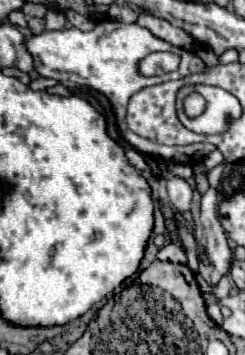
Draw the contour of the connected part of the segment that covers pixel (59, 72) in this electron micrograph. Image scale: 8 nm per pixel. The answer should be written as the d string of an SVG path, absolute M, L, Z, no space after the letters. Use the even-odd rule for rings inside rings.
M101 20L89 32L81 32L77 28L43 30L41 34L31 34L25 40L25 46L33 58L33 68L39 72L39 76L53 78L53 80L61 82L63 86L67 86L69 90L73 90L73 86L75 88L87 86L87 88L93 88L93 90L99 90L101 94L105 94L109 98L113 110L115 110L117 126L119 126L123 140L127 144L131 144L137 152L161 156L165 160L173 160L173 162L181 162L181 164L199 164L199 162L203 162L203 158L209 152L215 150L213 144L189 144L183 148L181 146L163 146L163 144L157 144L157 142L151 142L147 138L137 136L125 124L127 102L137 90L141 90L145 86L159 84L159 82L177 80L177 78L183 78L183 76L193 74L193 72L203 72L205 64L195 54L191 54L183 48L175 48L175 46L163 42L161 38L155 38L147 28L139 28L139 24L123 24L123 22L115 22L115 20ZM155 50L171 50L173 54L179 54L181 56L179 68L175 72L169 72L163 76L153 76L153 78L139 76L135 70L137 62Z

